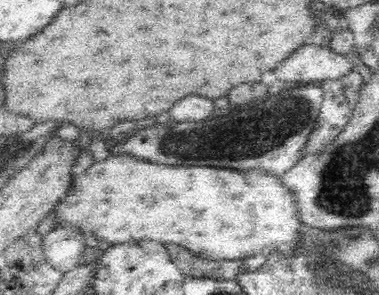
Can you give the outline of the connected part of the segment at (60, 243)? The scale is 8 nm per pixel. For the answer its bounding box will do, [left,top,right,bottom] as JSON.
[44,226,88,272]

